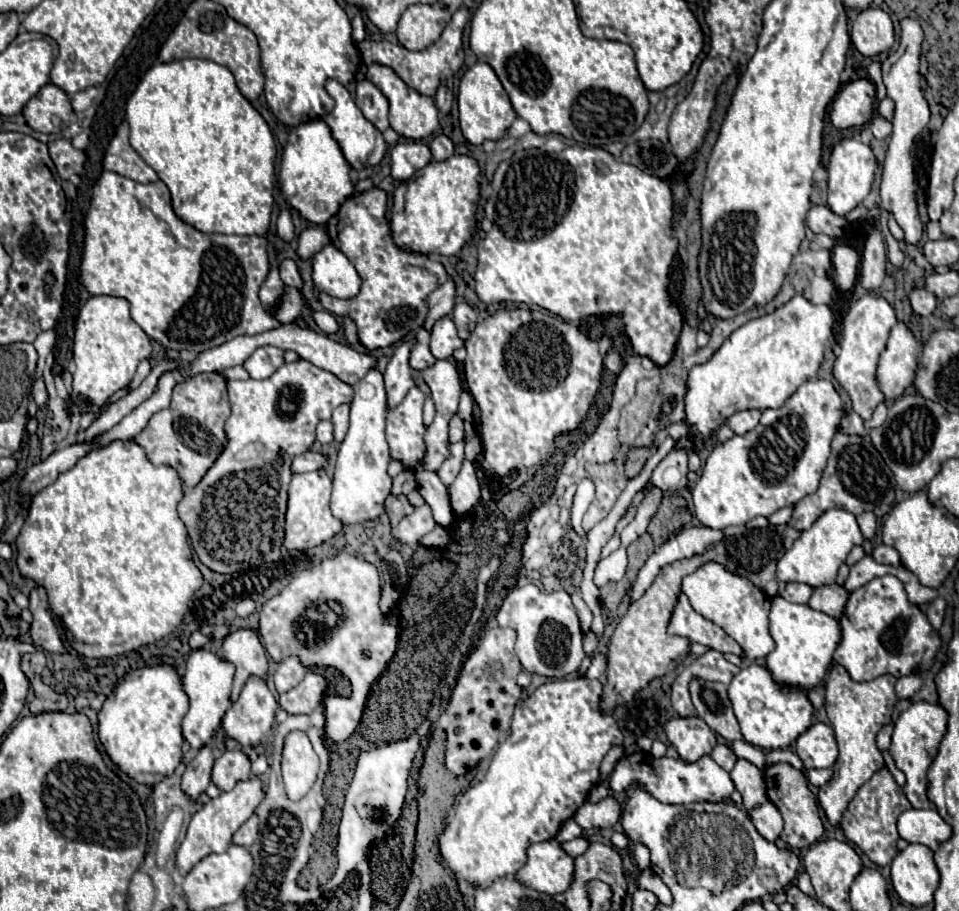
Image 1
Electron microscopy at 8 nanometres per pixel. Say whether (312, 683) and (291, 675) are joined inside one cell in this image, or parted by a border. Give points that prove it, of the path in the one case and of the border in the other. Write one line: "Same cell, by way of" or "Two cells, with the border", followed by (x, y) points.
Two cells, with the border (277, 695), (284, 694), (295, 688), (308, 671)

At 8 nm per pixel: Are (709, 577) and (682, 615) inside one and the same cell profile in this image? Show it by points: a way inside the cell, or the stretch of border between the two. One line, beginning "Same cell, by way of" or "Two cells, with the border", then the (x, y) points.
Two cells, with the border (682, 591), (687, 595), (695, 612), (720, 626), (741, 646), (744, 657)

